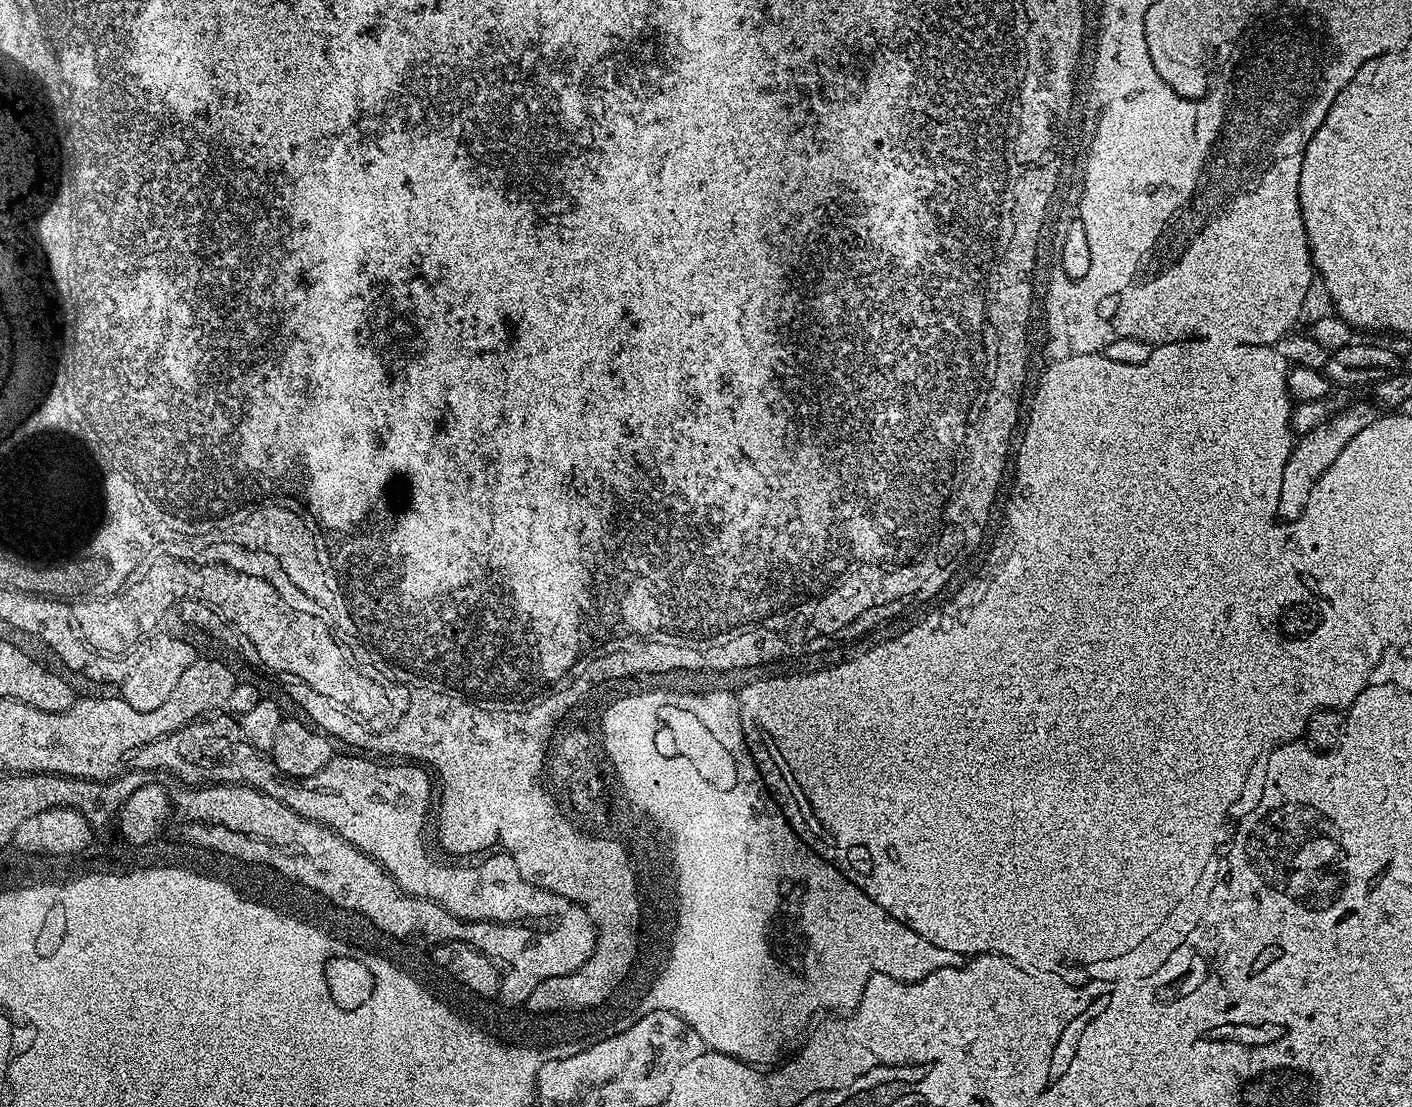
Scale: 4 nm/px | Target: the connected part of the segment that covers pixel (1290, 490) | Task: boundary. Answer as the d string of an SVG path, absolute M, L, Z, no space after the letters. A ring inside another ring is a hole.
M1368 402L1350 409L1349 412L1342 412L1333 415L1331 420L1310 430L1293 443L1292 453L1286 462L1286 470L1282 470L1278 505L1278 516L1281 521L1291 522L1300 517L1302 510L1306 510L1306 502L1310 502L1310 494L1322 478L1322 474L1326 474L1326 470L1334 466L1338 454L1342 454L1345 446L1351 444L1354 434L1362 434L1362 430L1366 430L1366 426L1370 426L1374 419L1373 405Z

